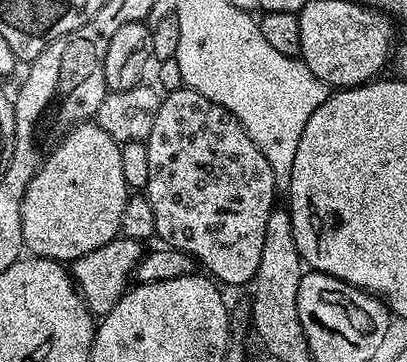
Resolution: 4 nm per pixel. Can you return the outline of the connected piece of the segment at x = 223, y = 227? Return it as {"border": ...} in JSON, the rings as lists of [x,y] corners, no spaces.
{"border":[[[182,86],[162,99],[145,149],[151,162],[151,178],[147,178],[143,192],[149,197],[151,210],[155,210],[156,239],[162,245],[191,254],[214,281],[248,285],[259,270],[267,218],[275,206],[275,185],[267,158],[259,154],[259,146],[251,142],[247,130],[226,108]]]}

